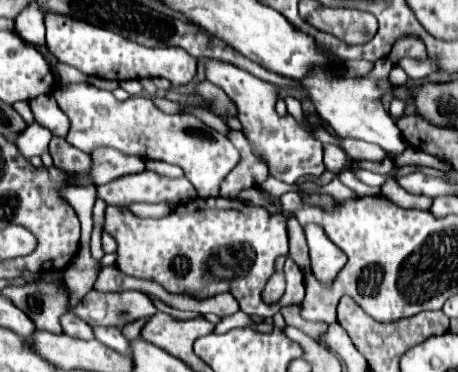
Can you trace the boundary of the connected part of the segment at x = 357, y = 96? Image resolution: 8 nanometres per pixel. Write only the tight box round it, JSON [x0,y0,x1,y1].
[300,57,406,157]

